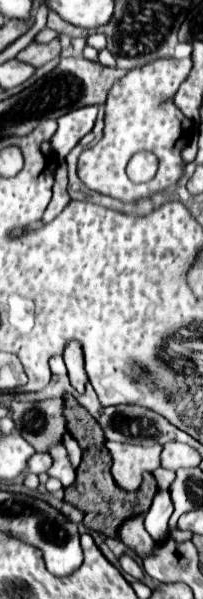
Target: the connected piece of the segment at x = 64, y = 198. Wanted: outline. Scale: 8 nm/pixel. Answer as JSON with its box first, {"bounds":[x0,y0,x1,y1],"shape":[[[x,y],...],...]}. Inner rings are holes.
{"bounds":[43,161,71,222],"shape":[[[63,161],[59,164],[59,168],[54,174],[52,198],[51,202],[49,202],[49,208],[45,210],[43,222],[53,220],[69,202],[71,202],[71,198],[69,198],[69,192],[67,192],[67,164]]]}

